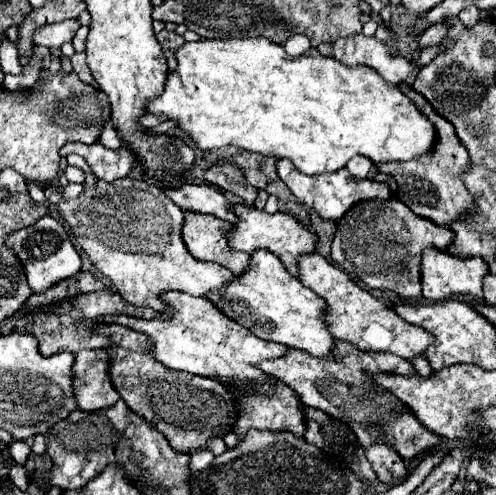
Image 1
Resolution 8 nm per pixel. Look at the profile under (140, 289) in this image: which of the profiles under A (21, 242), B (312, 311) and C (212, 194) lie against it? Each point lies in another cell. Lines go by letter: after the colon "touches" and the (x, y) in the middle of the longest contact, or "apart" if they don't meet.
A: touches (68, 228)
B: touches (223, 286)
C: touches (172, 201)

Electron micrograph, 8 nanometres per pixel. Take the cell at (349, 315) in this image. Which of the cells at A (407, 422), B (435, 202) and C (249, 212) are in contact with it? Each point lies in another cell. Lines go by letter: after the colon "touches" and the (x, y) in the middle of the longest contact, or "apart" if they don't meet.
A: touches (375, 351)
B: apart
C: touches (298, 263)

